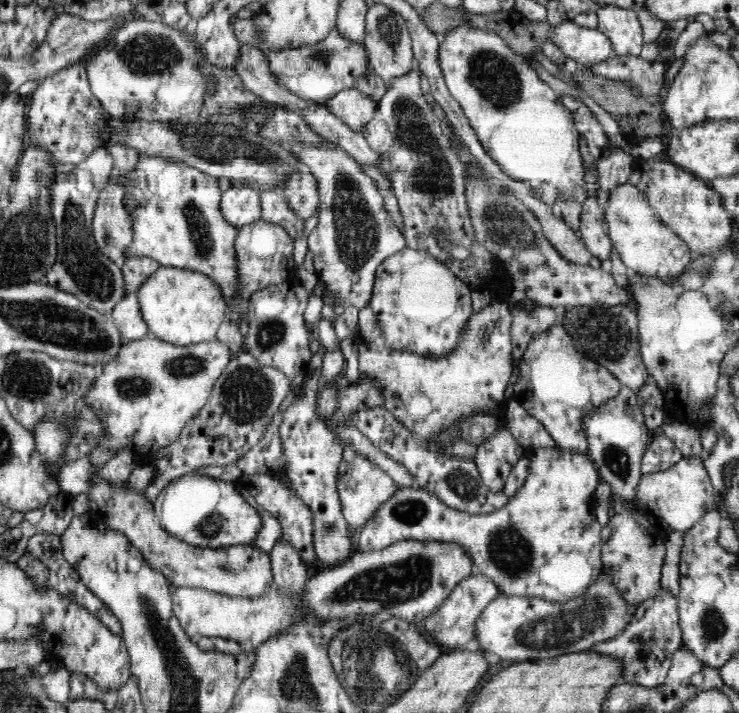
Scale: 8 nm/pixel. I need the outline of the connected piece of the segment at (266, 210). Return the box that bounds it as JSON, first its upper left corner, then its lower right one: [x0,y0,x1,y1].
[258,189,304,238]

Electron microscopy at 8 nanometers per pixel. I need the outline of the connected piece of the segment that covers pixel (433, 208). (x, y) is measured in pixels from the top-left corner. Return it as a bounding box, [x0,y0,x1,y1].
[377,71,492,288]

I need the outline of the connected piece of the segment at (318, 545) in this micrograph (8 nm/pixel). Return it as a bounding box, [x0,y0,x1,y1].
[280,350,353,568]

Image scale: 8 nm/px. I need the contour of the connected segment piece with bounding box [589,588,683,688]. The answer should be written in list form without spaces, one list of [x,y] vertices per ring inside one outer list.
[[[662,588],[644,608],[643,614],[630,622],[621,633],[610,640],[596,643],[589,650],[621,662],[623,682],[627,685],[639,684],[650,688],[662,684],[666,680],[672,655],[683,644],[677,604],[676,597]]]

